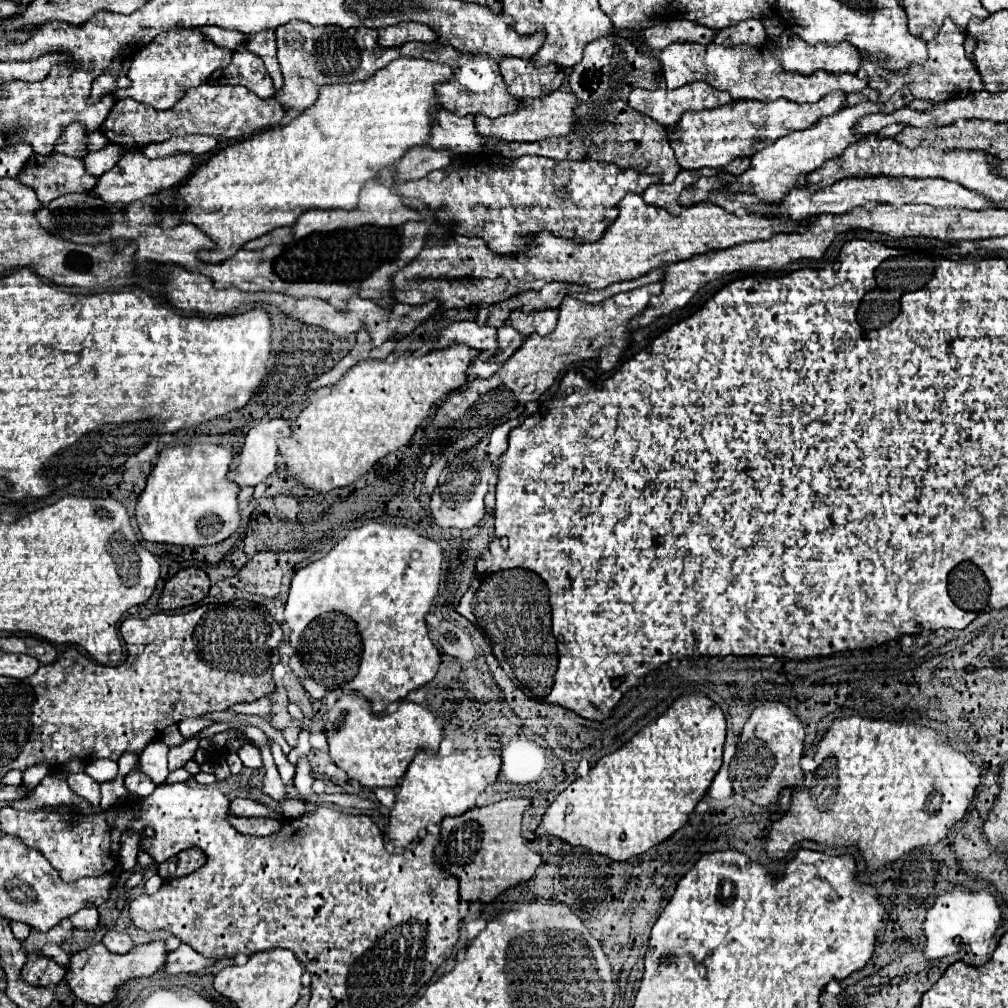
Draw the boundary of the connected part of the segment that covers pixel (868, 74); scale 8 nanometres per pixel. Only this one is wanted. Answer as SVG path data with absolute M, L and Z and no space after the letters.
M944 20L938 36L928 42L930 60L924 66L906 68L902 72L886 72L880 64L872 64L872 60L868 60L868 56L862 56L862 68L860 68L858 76L868 78L870 88L878 90L880 104L884 104L896 90L900 90L904 86L912 92L914 98L930 100L930 102L946 102L948 98L958 98L958 96L966 96L972 92L982 92L984 84L964 52L964 40L966 40L966 32L962 32L962 28L956 26L952 20Z

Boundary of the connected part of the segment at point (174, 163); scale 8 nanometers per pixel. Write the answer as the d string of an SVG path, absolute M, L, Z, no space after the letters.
M142 150L126 152L122 156L122 160L118 162L118 168L112 168L110 172L106 172L106 176L98 178L98 182L90 190L90 194L96 198L102 198L108 204L132 204L132 202L142 200L148 194L156 194L160 190L182 184L194 170L194 166L196 166L194 162L196 162L196 156L192 156L192 154L174 154L168 158L150 160L142 154Z

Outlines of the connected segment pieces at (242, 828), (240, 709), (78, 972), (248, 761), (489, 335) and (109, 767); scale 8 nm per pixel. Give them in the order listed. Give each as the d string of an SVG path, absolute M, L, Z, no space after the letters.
M234 814L228 816L230 824L234 826L236 832L240 834L250 834L250 836L270 836L274 832L278 832L282 828L282 820L280 818L264 818L264 816L258 816L258 818L238 818Z
M260 698L258 702L252 704L234 704L228 710L234 714L254 714L254 716L266 716L272 710L272 698Z
M160 940L136 946L134 952L128 952L126 956L114 956L104 944L96 944L96 946L90 946L88 950L82 950L72 956L72 960L68 964L66 980L68 980L70 990L76 994L76 998L80 998L82 1002L92 1004L92 1006L104 1006L116 998L116 990L122 984L126 984L128 980L148 978L156 970L160 970L166 954L168 954L166 946Z
M244 744L238 748L238 756L242 760L244 766L250 766L250 768L256 768L256 770L262 770L262 754L260 750L254 746L254 744Z
M452 322L450 326L446 326L440 336L438 336L438 344L434 346L438 348L448 348L450 344L466 344L468 348L478 350L478 358L480 360L490 360L498 348L496 342L496 328L492 326L478 326L474 322Z
M94 760L92 764L87 764L85 772L98 783L111 781L116 778L118 764L112 760Z

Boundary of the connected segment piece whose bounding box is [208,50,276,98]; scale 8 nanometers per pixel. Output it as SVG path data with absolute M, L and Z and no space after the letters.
M238 50L232 56L230 66L210 76L210 84L240 84L258 94L260 98L272 98L276 94L272 80L262 64L262 58L248 50Z

